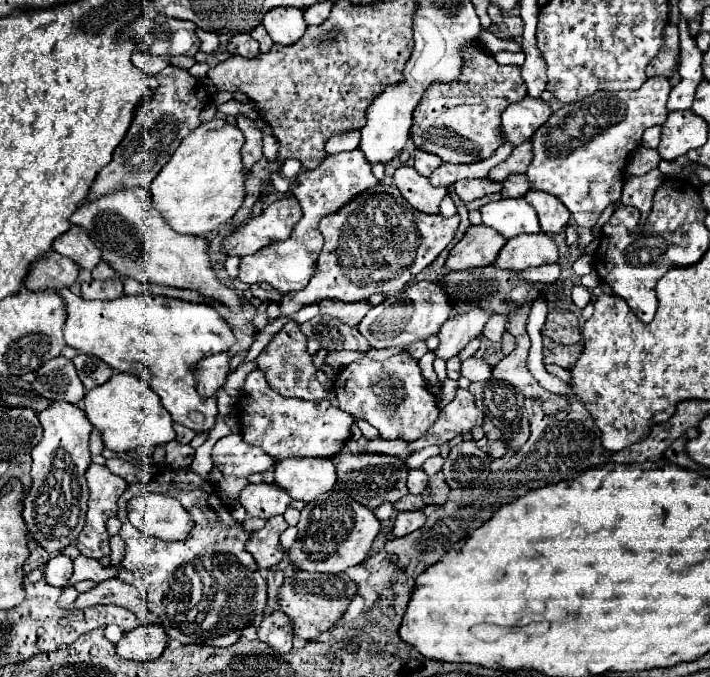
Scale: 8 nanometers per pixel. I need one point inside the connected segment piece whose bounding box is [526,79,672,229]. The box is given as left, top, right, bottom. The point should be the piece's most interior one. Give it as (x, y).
(579, 155)

